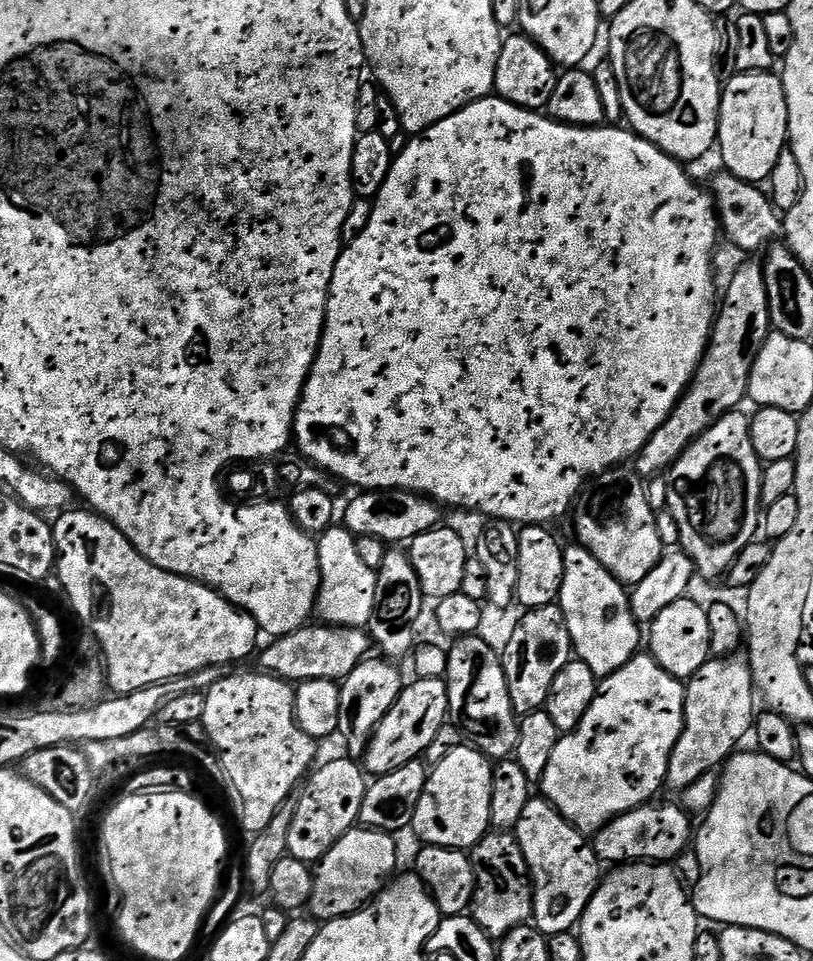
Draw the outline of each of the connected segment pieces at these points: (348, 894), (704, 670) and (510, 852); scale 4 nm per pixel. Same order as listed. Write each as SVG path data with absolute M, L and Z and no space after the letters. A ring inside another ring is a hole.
M363 826L352 828L342 838L338 838L338 842L334 842L330 851L315 865L314 894L310 905L311 915L317 921L327 922L354 914L364 905L371 904L397 875L396 859L399 858L400 852L396 849L396 840L397 837L391 832L379 832Z
M747 655L710 658L692 675L684 689L684 729L675 744L665 780L668 790L672 789L676 794L683 792L708 772L719 769L743 745L740 743L747 736L749 739L758 715L756 700L758 704L758 689L752 681L752 667L748 664Z
M492 830L471 849L472 865L476 871L476 893L470 915L487 936L503 938L518 926L532 920L534 894L532 874L522 854L522 846L508 830Z

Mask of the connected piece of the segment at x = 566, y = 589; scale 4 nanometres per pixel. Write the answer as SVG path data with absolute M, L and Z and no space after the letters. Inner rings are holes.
M583 546L575 547L564 548L564 577L558 603L566 618L575 659L586 662L586 666L594 670L597 678L603 678L622 670L638 655L642 648L642 628L632 613L629 589L616 580L614 574L606 570L606 566L602 566L602 562L598 562L598 558L590 554L590 550L586 550Z

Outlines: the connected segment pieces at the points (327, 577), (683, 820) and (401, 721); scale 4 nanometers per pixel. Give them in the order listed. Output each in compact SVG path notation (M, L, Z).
M343 526L327 529L318 540L320 558L320 590L317 613L333 627L367 627L376 612L379 600L379 575L359 557L357 537Z
M649 802L614 818L593 837L596 856L608 866L629 862L676 862L694 840L694 820L679 803Z
M416 678L413 681L413 684L411 681L405 687L404 691L401 692L398 702L390 710L390 714L376 728L376 733L372 736L372 741L368 744L368 749L364 752L362 757L363 767L373 777L385 776L394 770L398 770L398 766L406 766L406 762L421 759L427 753L430 742L434 742L434 738L438 738L438 730L442 730L442 726L449 723L447 683L443 679L422 680Z

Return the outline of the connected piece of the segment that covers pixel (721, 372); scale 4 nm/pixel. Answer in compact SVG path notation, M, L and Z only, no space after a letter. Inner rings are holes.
M752 258L745 260L748 261L733 274L732 281L728 284L728 289L725 292L723 289L722 299L719 301L718 311L712 327L712 339L707 352L704 353L702 362L698 366L696 377L692 379L689 388L684 391L683 398L674 406L670 418L666 422L662 422L662 426L658 426L658 430L654 430L650 442L646 442L644 449L636 455L634 471L639 476L656 478L661 474L667 473L676 465L678 458L682 458L684 451L698 437L706 434L706 430L710 430L710 426L714 426L714 422L718 422L718 418L722 418L727 412L737 411L741 407L740 403L745 403L748 394L748 383L750 382L750 370L766 342L768 333L773 331L768 295L766 294L764 265L757 261L755 264L752 261L755 259Z

